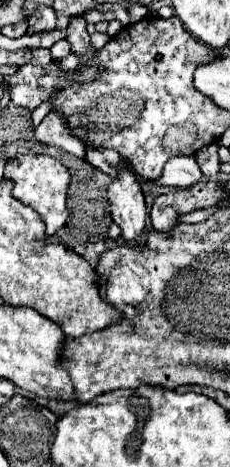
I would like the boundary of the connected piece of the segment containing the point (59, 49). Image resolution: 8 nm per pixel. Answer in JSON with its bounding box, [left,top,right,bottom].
[51,39,71,59]

